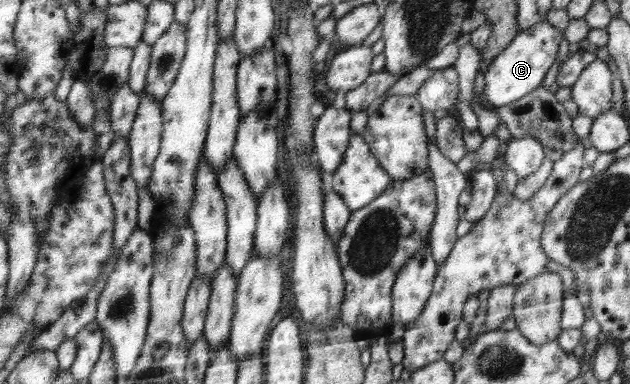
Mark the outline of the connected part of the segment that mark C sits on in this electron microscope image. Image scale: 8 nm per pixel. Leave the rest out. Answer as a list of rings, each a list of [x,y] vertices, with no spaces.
[[[547,20],[521,31],[512,40],[512,43],[496,57],[495,61],[491,63],[492,67],[483,75],[485,99],[491,105],[504,106],[515,103],[523,96],[527,96],[528,93],[539,88],[547,69],[553,65],[559,43],[561,43],[561,31],[555,29]]]

